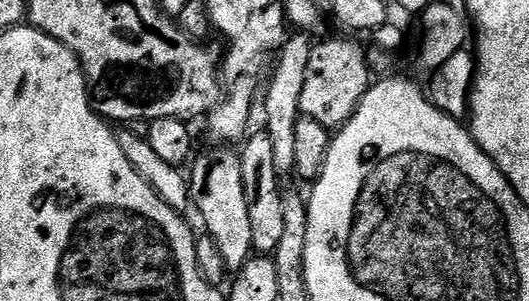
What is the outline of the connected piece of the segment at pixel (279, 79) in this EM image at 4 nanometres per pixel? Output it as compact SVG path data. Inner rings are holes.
M296 33L285 42L278 52L278 58L274 63L274 70L266 83L264 95L264 123L270 146L274 148L274 165L277 172L291 172L295 168L294 151L294 129L302 118L300 113L300 102L302 101L302 88L306 82L306 68L310 65L310 53L313 44L309 36L303 33ZM269 82L269 83L268 83ZM268 87L268 92L267 91Z

